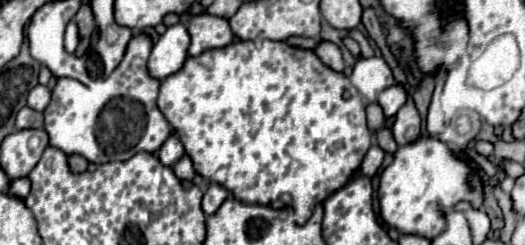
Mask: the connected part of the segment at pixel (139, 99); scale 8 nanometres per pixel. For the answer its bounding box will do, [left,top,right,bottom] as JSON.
[44,34,172,164]

